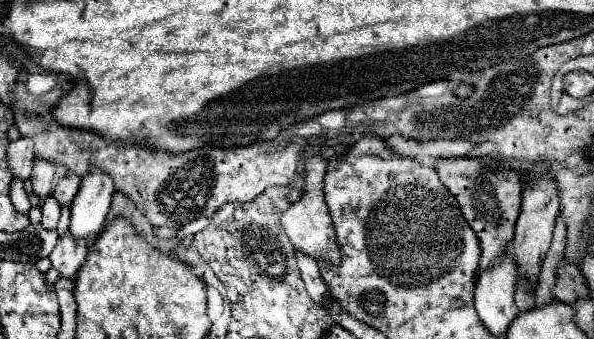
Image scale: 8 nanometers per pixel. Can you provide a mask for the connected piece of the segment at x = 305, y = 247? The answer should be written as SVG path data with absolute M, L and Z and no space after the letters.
M309 155L305 159L303 195L299 201L291 203L291 207L281 215L281 225L295 249L299 249L305 255L311 255L313 259L325 259L325 261L331 261L333 265L337 265L341 259L341 253L339 253L339 245L337 245L335 231L331 225L331 215L327 211L327 203L323 199L325 171L327 171L327 159L323 159L321 155Z

